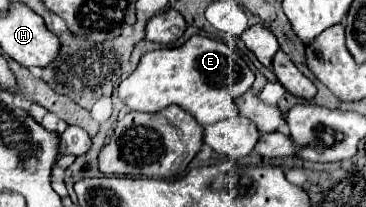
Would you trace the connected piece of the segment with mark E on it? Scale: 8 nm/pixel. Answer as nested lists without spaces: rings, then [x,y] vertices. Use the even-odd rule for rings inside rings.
[[[191,36],[183,46],[147,52],[141,58],[139,66],[131,72],[131,76],[119,84],[119,98],[125,102],[129,110],[139,110],[139,112],[159,112],[169,104],[177,104],[189,114],[193,114],[201,126],[209,126],[239,114],[235,106],[235,98],[245,94],[251,88],[253,80],[255,74],[251,72],[251,68],[229,44],[225,44],[223,40],[211,40],[207,36]]]

